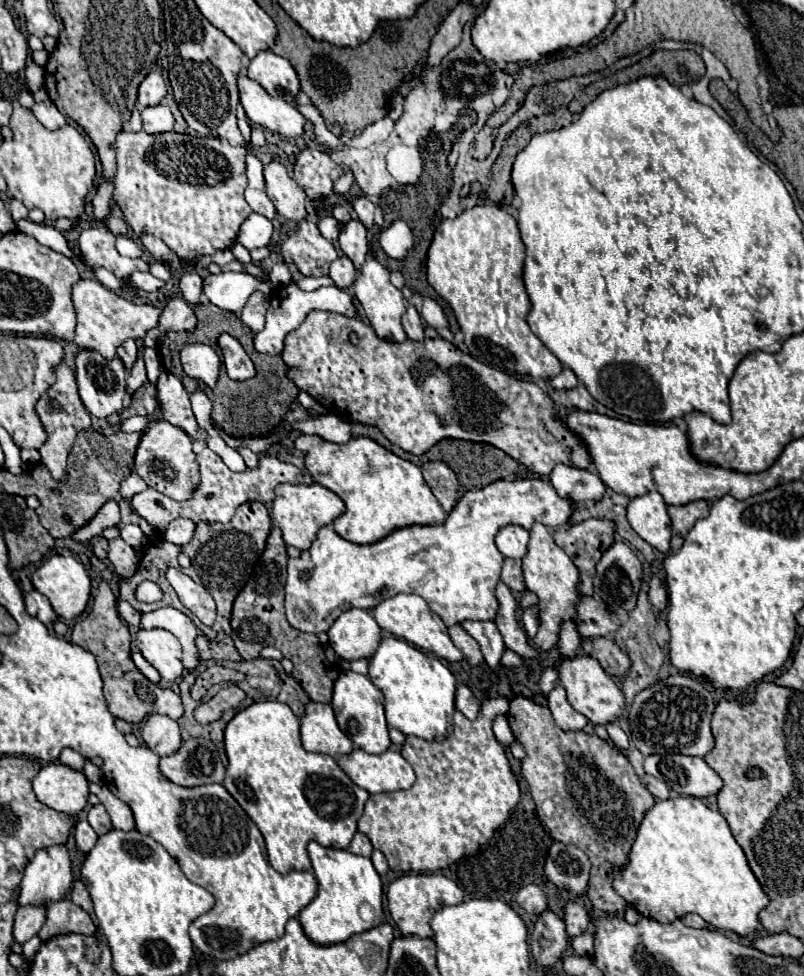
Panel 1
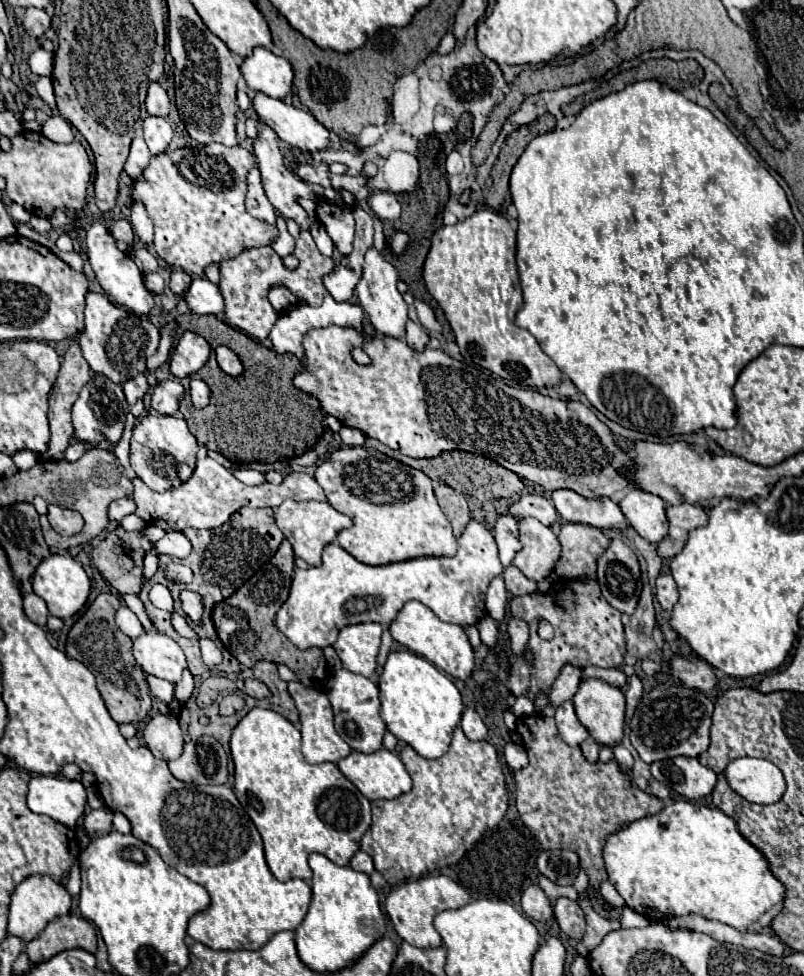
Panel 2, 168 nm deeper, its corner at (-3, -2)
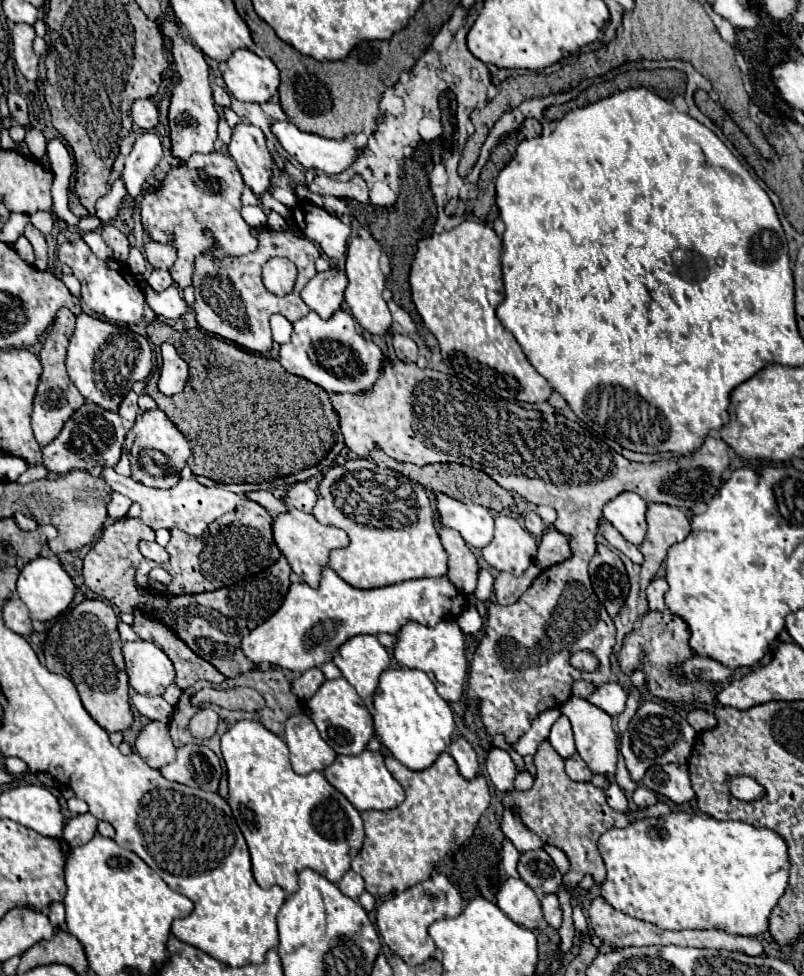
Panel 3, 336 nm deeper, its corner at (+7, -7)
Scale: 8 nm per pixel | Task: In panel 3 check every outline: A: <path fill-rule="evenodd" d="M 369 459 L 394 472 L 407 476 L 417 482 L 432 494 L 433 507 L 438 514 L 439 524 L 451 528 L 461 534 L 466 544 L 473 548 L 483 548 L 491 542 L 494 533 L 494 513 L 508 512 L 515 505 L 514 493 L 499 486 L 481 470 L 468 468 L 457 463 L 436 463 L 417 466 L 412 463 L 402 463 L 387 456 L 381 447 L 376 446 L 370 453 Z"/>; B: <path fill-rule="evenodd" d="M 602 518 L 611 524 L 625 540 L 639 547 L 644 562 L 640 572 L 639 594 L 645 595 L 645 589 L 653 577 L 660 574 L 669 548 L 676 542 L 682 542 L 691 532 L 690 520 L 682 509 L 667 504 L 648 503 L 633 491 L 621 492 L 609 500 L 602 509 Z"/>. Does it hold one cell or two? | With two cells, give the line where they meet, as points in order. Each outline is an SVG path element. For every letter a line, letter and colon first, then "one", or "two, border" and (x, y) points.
A: two, border (432, 494), (434, 492), (445, 493), (466, 503), (483, 505), (493, 513)
B: two, border (648, 503), (644, 514), (646, 529), (639, 546)

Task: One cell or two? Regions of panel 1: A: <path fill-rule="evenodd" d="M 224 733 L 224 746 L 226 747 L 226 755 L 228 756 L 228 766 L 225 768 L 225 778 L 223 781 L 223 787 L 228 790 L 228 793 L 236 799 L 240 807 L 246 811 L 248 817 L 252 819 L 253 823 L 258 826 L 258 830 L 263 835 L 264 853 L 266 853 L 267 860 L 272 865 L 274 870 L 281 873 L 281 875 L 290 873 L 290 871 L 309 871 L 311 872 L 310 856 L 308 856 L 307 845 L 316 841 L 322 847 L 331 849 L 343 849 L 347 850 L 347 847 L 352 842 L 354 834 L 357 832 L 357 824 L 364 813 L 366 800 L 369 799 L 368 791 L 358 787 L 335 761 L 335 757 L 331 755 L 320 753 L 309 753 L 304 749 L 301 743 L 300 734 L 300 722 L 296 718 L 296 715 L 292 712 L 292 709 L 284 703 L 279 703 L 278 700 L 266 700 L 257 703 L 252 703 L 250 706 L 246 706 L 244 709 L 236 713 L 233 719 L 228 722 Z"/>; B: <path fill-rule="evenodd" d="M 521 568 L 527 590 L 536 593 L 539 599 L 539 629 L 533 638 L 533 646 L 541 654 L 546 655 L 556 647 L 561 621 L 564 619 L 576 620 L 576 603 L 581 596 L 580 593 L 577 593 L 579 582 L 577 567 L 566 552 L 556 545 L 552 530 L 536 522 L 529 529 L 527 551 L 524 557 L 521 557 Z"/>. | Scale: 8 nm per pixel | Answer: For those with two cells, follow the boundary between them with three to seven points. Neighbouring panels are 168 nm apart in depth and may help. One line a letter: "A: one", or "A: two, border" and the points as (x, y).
A: one
B: one

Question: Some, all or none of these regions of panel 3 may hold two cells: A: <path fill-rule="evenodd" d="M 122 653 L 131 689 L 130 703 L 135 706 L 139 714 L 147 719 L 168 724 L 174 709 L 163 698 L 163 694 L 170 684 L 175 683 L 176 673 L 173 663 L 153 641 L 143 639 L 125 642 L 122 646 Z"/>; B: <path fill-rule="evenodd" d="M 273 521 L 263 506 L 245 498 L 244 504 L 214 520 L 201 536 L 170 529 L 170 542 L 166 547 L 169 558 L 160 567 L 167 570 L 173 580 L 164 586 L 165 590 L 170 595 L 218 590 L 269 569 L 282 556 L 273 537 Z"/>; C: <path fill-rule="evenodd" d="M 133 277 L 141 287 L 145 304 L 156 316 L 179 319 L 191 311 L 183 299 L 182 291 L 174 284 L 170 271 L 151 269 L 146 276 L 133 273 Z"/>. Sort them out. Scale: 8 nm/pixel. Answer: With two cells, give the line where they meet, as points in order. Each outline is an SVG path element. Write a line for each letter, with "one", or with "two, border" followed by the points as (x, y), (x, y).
A: two, border (131, 692), (147, 696), (162, 695)
B: one
C: two, border (145, 276), (146, 281), (156, 291), (165, 289), (173, 284)

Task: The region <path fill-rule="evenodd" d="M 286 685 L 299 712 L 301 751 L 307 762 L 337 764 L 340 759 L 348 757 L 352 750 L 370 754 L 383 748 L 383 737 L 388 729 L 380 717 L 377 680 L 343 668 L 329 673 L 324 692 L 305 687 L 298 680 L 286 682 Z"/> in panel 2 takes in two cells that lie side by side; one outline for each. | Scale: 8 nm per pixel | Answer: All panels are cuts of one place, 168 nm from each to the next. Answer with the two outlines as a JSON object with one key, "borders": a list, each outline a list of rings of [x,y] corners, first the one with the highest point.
{"borders":[[[[343,668],[329,673],[324,693],[331,702],[335,729],[352,750],[370,754],[383,748],[383,737],[388,729],[380,717],[380,692],[377,680],[351,673]]],[[[300,681],[286,682],[287,690],[291,698],[295,700],[295,706],[299,712],[300,730],[302,736],[301,751],[307,762],[312,764],[335,763],[348,757],[352,749],[341,739],[334,725],[334,715],[331,702],[327,694],[321,690],[305,687]]]]}

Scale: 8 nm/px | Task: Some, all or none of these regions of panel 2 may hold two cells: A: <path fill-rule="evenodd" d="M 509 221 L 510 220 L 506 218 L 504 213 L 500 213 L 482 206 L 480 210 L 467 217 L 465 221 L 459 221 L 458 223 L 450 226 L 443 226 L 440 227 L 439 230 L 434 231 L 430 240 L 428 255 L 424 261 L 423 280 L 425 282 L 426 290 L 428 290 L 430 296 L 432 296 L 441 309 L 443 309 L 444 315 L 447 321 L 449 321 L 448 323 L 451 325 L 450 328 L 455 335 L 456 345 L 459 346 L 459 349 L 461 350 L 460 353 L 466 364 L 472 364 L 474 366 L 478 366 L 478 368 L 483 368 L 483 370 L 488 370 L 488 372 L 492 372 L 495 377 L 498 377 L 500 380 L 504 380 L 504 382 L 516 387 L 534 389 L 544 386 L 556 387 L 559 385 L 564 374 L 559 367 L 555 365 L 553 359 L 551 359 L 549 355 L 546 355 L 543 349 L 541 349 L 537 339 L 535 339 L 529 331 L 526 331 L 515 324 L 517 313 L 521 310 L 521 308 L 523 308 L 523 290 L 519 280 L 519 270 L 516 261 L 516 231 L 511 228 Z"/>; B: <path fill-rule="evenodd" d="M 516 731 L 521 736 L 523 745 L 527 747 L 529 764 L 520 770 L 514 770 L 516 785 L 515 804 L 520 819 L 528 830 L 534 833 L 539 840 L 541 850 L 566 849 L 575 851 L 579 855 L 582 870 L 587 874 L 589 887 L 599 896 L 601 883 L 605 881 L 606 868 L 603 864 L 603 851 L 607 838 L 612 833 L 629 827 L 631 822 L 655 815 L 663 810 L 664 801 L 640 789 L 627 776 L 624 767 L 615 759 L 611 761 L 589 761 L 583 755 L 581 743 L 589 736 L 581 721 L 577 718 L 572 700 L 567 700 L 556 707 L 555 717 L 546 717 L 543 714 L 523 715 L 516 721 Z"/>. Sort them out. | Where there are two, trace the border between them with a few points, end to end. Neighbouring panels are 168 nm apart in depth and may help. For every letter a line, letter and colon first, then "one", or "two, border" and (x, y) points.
A: one
B: two, border (554, 718), (558, 735), (565, 742), (579, 746)

